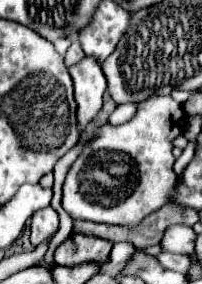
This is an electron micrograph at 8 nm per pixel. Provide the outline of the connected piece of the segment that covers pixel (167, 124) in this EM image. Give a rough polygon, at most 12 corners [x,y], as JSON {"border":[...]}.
{"border":[[171,95],[105,123],[65,177],[73,219],[139,225],[173,197]]}

